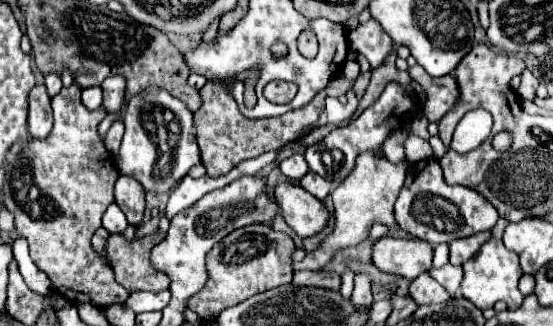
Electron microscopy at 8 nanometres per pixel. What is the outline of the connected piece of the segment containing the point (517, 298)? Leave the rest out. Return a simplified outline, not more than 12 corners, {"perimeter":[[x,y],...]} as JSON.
{"perimeter":[[485,241],[463,263],[461,295],[489,309],[523,303],[519,255]]}

